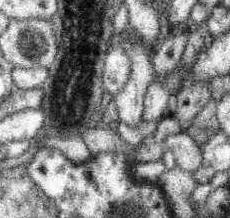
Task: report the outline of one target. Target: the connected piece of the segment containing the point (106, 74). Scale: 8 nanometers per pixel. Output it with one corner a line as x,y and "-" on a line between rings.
118,43
104,57
103,86
114,96
126,85
131,73
131,61

